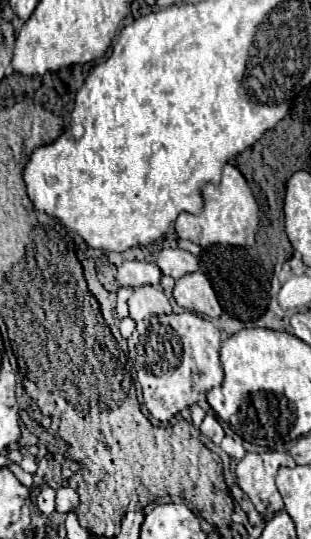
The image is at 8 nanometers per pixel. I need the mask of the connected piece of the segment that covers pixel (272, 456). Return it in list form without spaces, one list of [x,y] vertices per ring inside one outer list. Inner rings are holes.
[[[247,452],[235,468],[237,484],[251,498],[261,516],[283,510],[283,500],[275,486],[275,476],[281,466],[295,466],[287,452]]]

